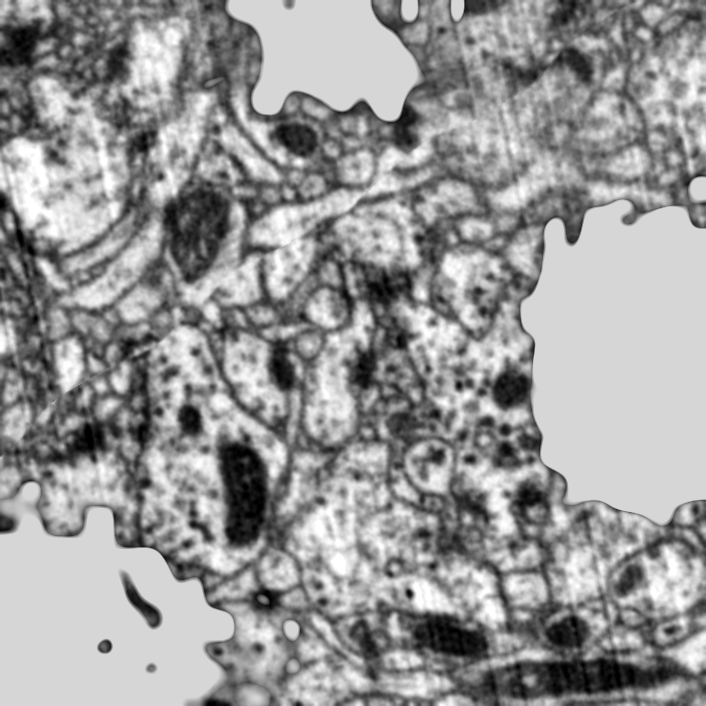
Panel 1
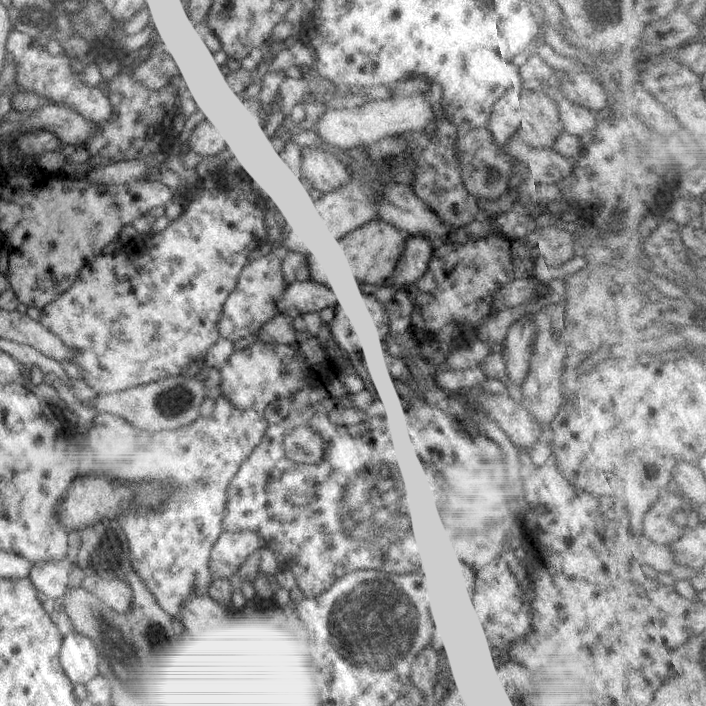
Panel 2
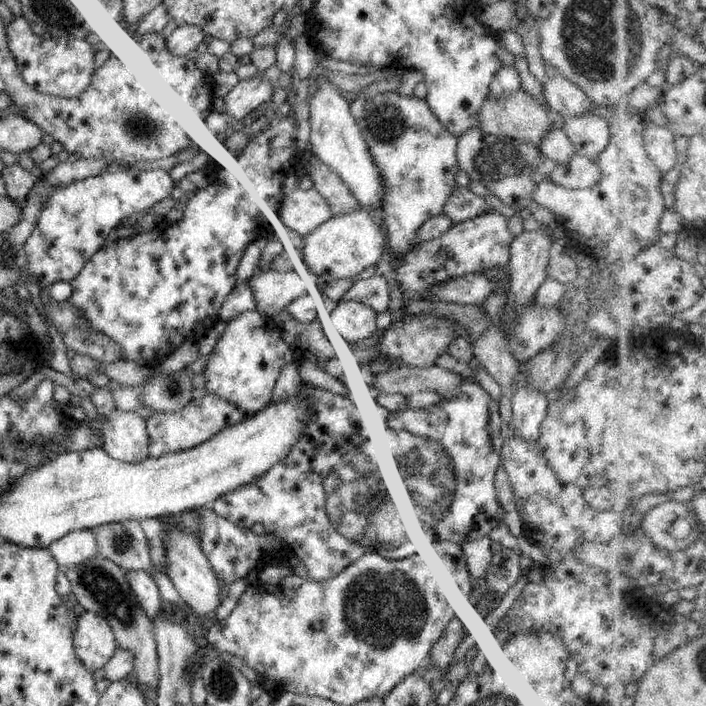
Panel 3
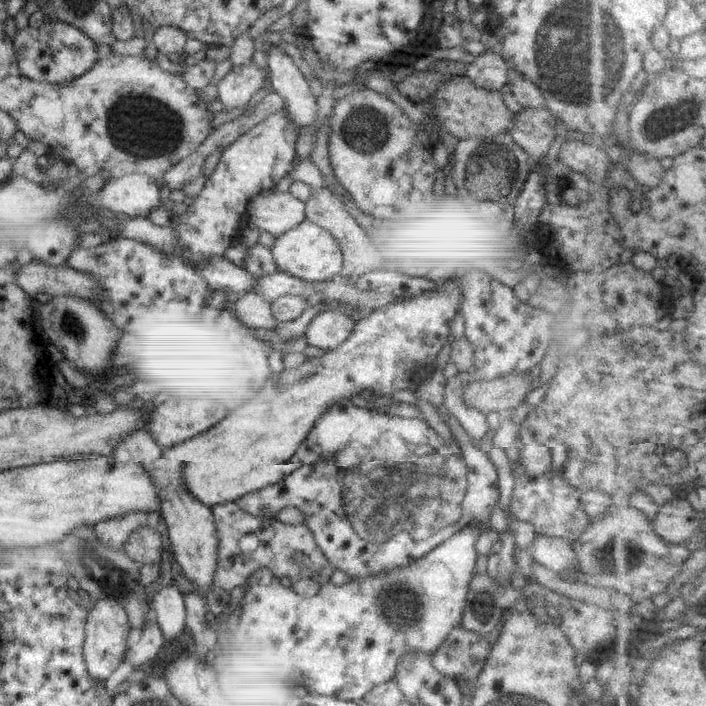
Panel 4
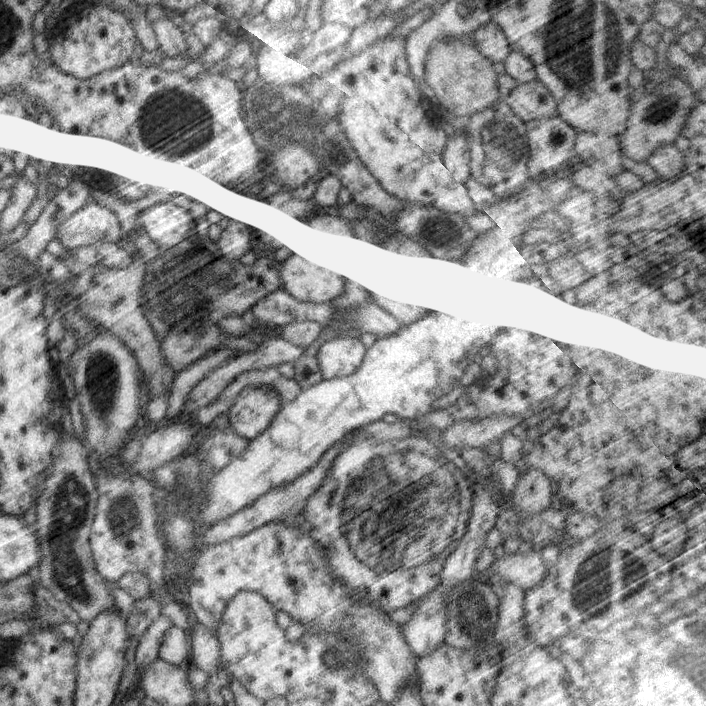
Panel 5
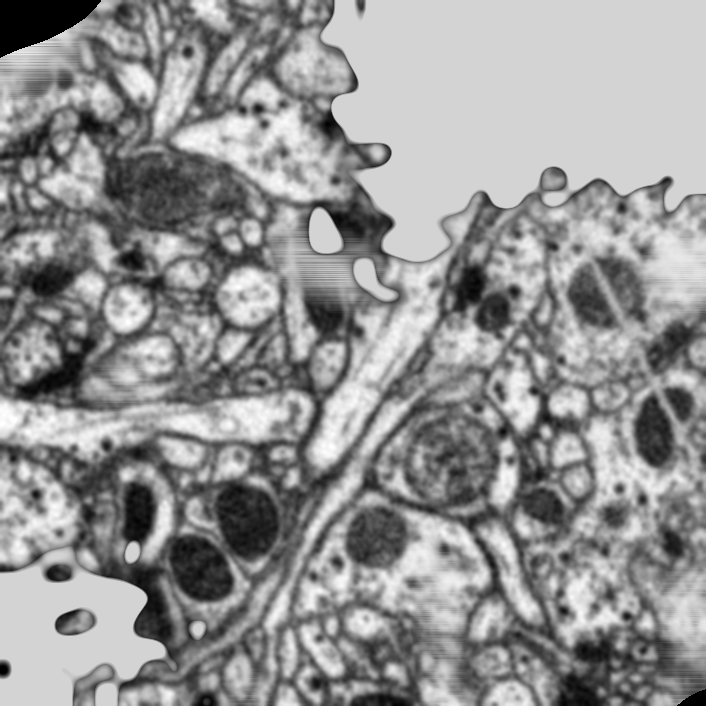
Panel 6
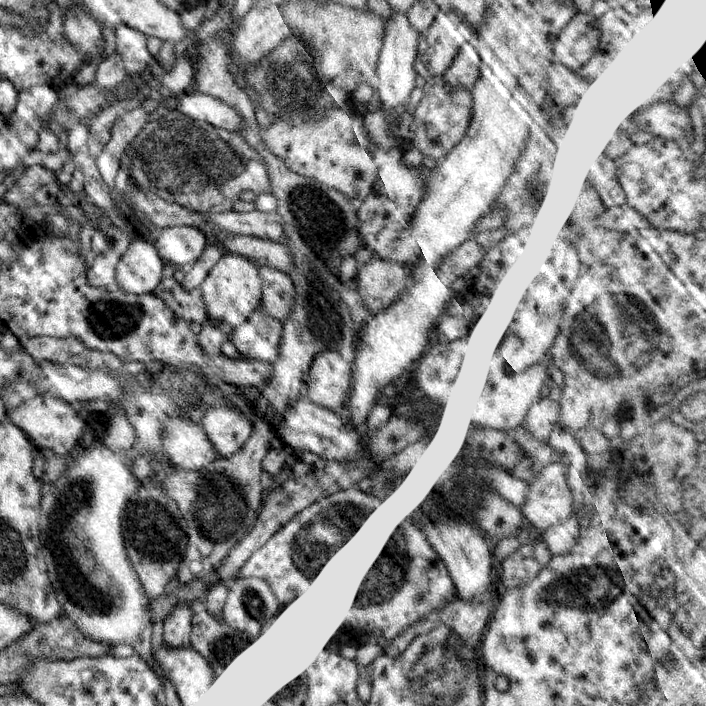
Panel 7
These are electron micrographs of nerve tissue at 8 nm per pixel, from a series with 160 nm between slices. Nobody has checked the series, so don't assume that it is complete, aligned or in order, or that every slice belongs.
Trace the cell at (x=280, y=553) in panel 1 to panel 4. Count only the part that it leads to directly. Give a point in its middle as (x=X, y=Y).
(x=191, y=534)

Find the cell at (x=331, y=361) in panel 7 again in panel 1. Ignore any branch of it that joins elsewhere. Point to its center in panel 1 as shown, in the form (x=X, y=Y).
(x=328, y=309)

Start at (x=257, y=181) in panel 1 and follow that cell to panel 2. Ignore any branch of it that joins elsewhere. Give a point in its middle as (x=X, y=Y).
(x=510, y=110)

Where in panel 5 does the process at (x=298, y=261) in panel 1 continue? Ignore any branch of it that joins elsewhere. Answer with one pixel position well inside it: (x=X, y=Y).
(x=312, y=274)

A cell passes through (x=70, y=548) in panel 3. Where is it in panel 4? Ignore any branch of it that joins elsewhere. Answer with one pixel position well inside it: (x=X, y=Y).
(x=112, y=532)

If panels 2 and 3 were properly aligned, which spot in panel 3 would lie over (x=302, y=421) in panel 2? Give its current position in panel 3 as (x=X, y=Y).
(x=299, y=410)

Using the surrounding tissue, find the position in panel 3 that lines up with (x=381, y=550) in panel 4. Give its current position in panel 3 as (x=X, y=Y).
(x=363, y=554)

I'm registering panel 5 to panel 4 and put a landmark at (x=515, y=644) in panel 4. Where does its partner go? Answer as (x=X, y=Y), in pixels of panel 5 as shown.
(x=510, y=670)

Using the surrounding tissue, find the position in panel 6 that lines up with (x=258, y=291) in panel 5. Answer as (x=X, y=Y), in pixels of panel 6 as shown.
(x=224, y=328)

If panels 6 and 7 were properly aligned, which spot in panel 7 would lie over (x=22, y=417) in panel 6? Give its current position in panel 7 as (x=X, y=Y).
(x=3, y=352)

